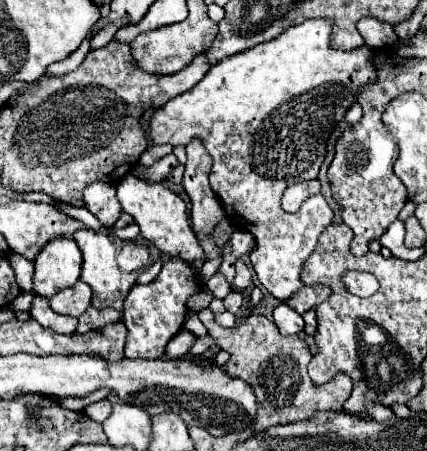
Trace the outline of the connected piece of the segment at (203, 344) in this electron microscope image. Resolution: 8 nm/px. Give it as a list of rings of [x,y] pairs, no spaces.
[[[205,335],[205,337],[199,337],[193,345],[191,345],[191,349],[189,349],[189,355],[201,355],[203,351],[207,351],[209,347],[213,347],[215,345],[215,341],[209,337],[209,335]]]

